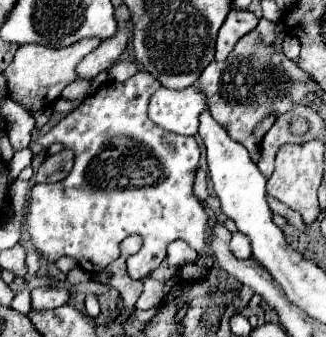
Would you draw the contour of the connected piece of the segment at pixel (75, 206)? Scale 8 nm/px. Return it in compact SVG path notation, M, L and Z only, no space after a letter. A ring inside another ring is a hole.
M144 70L136 72L126 82L106 82L42 137L40 144L45 148L58 142L74 152L74 166L64 180L56 184L34 184L30 190L26 228L34 248L48 262L56 262L60 256L72 256L82 270L96 274L120 256L120 242L126 236L140 234L144 246L126 262L130 278L140 280L160 266L166 258L166 246L178 238L186 240L196 252L206 252L210 246L208 238L212 234L212 224L204 206L192 192L200 146L192 136L178 136L162 130L148 118L148 102L158 88L162 88L162 84Z

